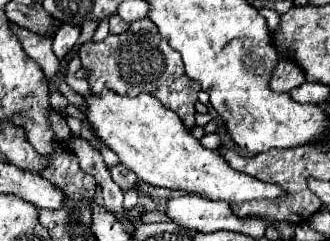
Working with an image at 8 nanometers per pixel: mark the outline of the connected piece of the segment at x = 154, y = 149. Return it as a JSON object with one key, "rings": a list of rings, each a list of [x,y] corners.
{"rings":[[[104,86],[100,96],[90,94],[84,98],[84,110],[88,126],[94,136],[104,142],[138,180],[152,186],[182,190],[208,196],[210,200],[246,202],[254,198],[276,198],[280,188],[276,184],[264,184],[244,172],[230,168],[218,150],[204,148],[180,122],[178,114],[164,108],[152,94],[138,94],[136,98],[118,96]]]}

